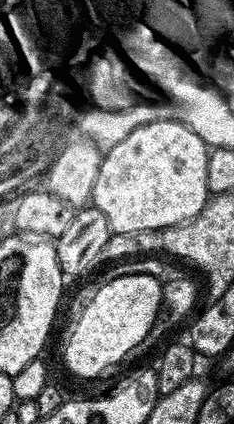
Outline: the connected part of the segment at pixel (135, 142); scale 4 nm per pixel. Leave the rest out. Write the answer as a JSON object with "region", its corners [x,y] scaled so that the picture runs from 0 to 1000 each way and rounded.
{"region":[[[671,295],[645,304],[564,318],[470,373],[432,382],[419,420],[402,434],[397,481],[479,526],[491,552],[568,554],[581,550],[684,550],[821,526],[855,498],[893,479],[889,384],[902,363],[803,309],[744,295]]]}

